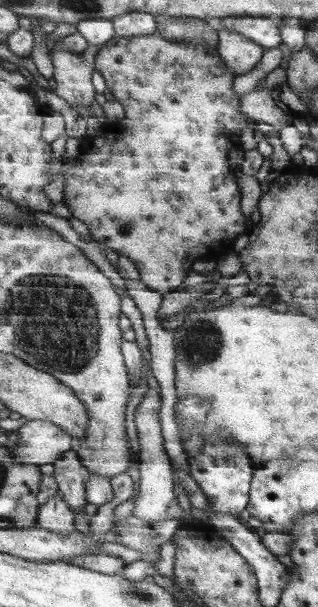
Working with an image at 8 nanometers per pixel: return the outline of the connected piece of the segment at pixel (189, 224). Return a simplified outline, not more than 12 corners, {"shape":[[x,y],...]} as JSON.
{"shape":[[115,35],[65,204],[180,289],[250,233],[219,45]]}

